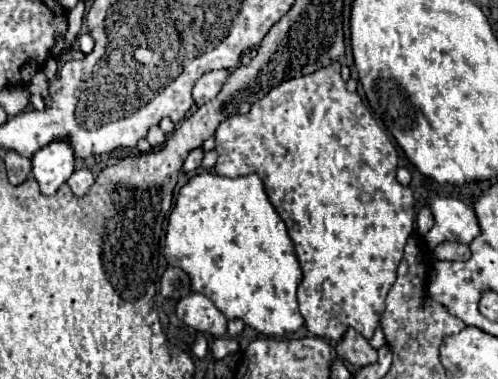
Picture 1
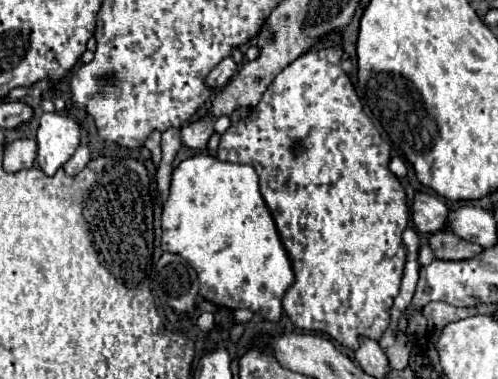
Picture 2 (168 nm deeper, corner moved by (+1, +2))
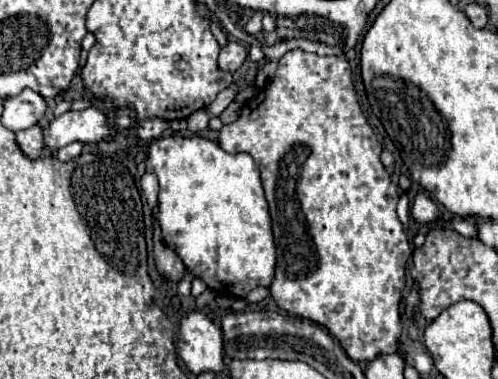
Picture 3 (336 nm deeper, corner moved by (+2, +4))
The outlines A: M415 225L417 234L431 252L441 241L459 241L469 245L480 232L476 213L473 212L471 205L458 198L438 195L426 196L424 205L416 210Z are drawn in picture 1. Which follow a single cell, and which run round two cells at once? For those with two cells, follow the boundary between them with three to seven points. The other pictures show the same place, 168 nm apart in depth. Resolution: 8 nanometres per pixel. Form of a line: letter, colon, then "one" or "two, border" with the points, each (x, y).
A: two, border (424, 203), (431, 211), (433, 223), (421, 237)

